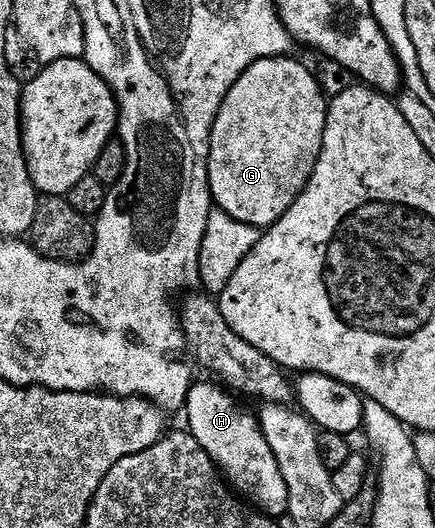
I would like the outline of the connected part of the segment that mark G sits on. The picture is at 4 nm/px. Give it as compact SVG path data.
M270 58L268 60L257 60L241 77L231 86L231 90L225 95L225 101L221 103L219 114L213 123L213 133L209 139L209 188L213 192L213 203L218 209L226 212L232 219L237 219L241 223L252 224L260 230L268 229L270 226L285 217L285 211L301 191L305 189L310 176L313 175L313 167L317 165L317 160L321 156L321 147L325 141L325 114L327 111L327 96L321 93L321 88L317 85L317 80L300 64L297 60L290 58Z

